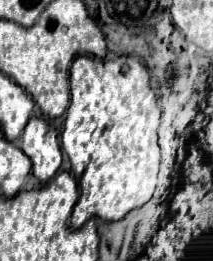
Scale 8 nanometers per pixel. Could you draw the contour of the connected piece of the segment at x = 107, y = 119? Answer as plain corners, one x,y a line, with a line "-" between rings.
78,56
70,68
70,106
64,118
62,148
72,162
72,174
80,186
80,198
72,208
70,228
80,228
88,218
100,216
104,220
120,220
130,210
140,208
152,198
158,178
158,126
160,126
158,96
152,88
152,76
146,64
136,56
94,58

